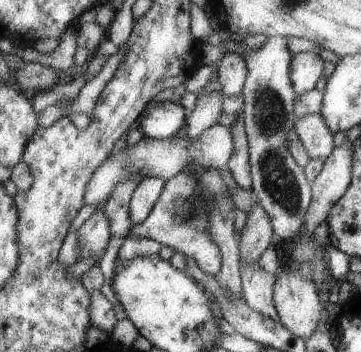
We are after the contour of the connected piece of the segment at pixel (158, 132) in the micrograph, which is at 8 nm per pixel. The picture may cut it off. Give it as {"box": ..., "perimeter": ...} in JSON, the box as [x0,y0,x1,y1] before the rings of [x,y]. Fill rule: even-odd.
{"box":[139,103,188,139],"perimeter":[[[150,103],[140,118],[139,130],[150,139],[166,139],[178,136],[186,125],[188,111],[179,103]]]}

